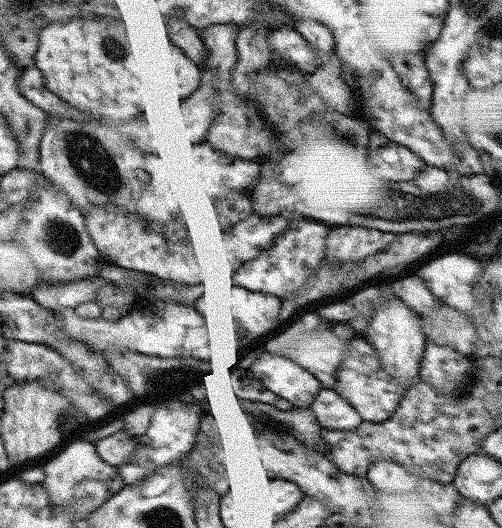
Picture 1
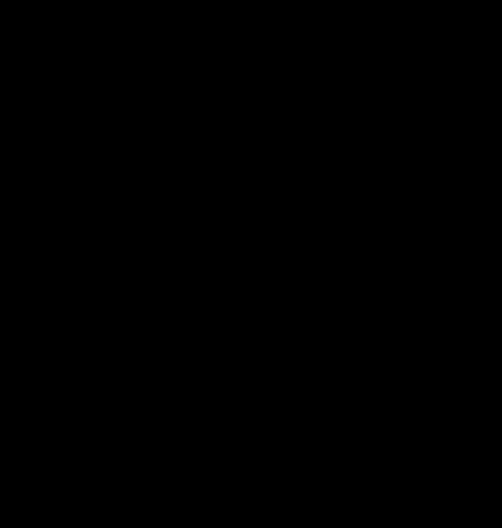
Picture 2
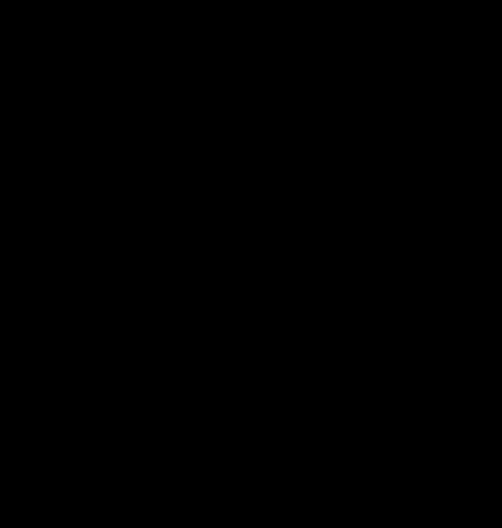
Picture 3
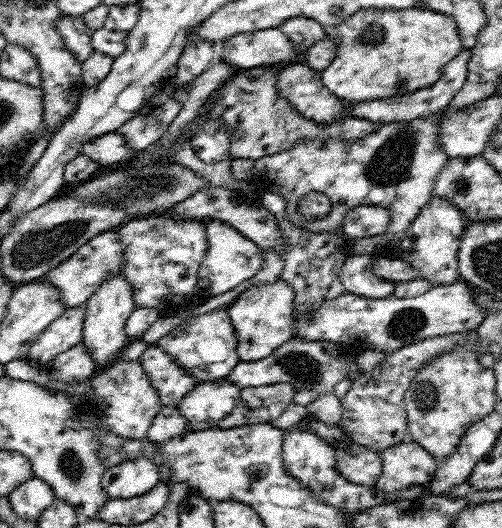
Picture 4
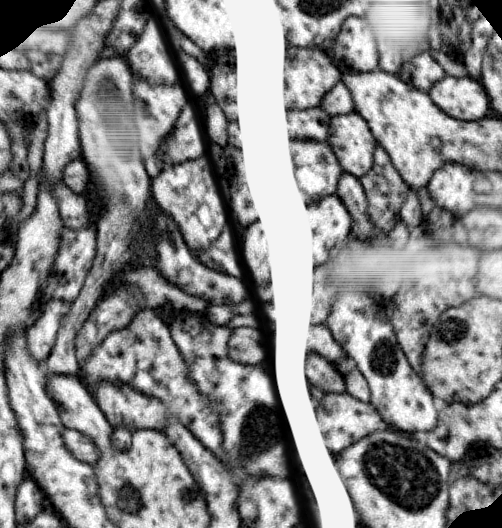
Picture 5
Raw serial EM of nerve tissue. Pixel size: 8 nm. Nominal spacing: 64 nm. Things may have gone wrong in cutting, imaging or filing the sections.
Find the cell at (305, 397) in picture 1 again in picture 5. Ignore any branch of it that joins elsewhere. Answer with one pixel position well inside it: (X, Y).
(352, 139)

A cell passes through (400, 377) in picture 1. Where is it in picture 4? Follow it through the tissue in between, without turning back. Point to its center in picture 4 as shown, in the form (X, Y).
(103, 332)

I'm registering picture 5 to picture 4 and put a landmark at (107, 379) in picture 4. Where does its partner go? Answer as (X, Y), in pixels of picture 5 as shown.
(224, 91)

